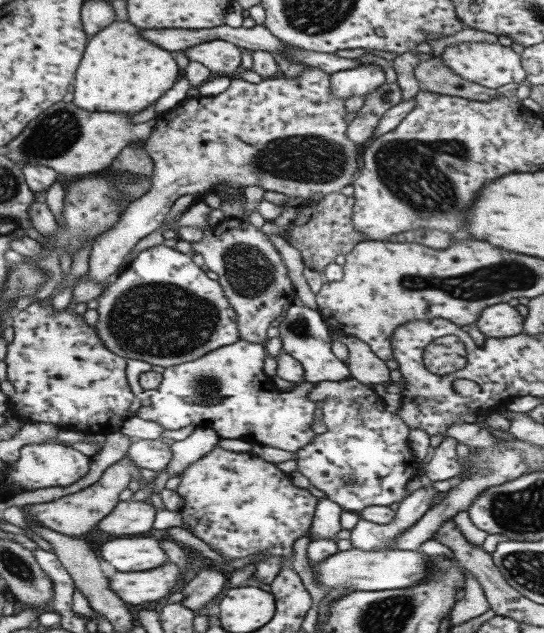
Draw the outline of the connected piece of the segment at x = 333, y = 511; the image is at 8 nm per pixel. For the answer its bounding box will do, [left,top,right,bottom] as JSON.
[309,498,344,540]

